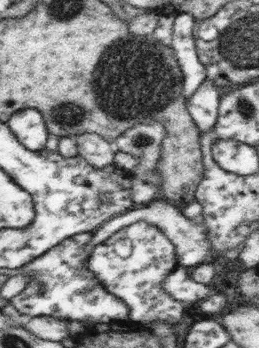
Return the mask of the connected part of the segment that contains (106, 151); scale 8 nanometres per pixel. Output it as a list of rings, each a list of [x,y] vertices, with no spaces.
[[[94,133],[80,134],[74,137],[78,154],[89,164],[100,169],[115,164],[115,146],[101,135]]]

